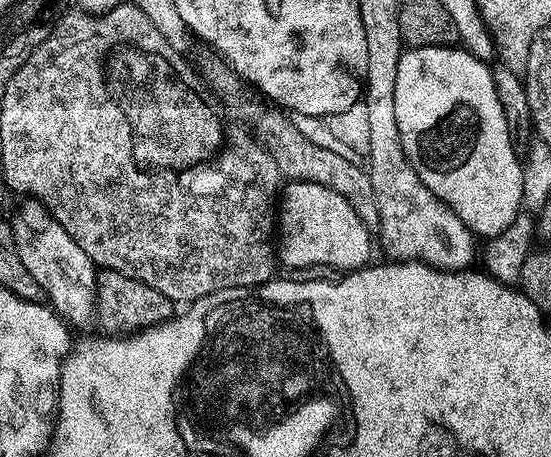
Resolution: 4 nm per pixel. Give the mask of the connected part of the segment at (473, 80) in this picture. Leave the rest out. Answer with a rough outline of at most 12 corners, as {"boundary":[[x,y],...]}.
{"boundary":[[459,46],[398,61],[422,185],[473,236],[507,229],[524,168],[493,68]]}

